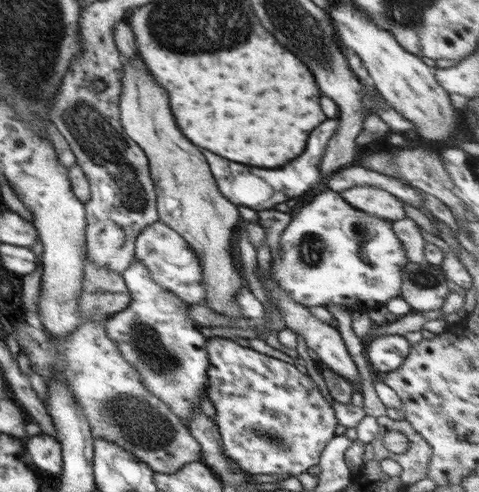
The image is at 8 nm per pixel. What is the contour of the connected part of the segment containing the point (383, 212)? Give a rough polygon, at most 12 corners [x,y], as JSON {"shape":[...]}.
{"shape":[[376,186],[342,190],[350,206],[392,222],[405,217],[402,201]]}

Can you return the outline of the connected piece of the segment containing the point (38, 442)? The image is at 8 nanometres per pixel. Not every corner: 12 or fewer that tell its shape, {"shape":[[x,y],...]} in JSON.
{"shape":[[44,432],[24,440],[32,466],[61,474],[61,445]]}

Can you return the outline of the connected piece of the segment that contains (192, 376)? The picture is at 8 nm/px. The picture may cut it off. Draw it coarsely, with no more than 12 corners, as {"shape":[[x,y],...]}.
{"shape":[[132,260],[106,333],[187,426],[208,352],[185,296]]}

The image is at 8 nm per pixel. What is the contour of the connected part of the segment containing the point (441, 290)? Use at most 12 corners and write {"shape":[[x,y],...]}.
{"shape":[[428,261],[402,270],[413,312],[438,310],[454,287]]}

